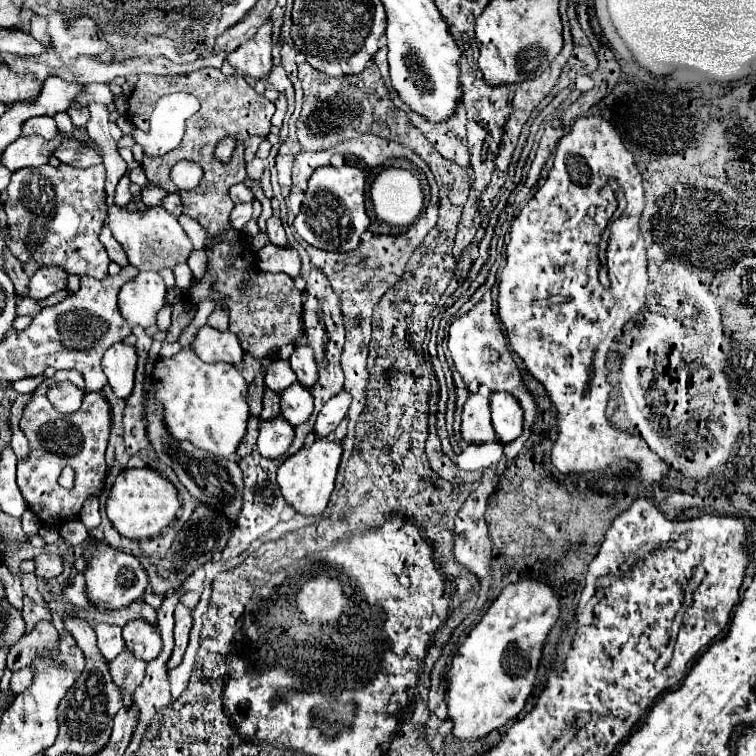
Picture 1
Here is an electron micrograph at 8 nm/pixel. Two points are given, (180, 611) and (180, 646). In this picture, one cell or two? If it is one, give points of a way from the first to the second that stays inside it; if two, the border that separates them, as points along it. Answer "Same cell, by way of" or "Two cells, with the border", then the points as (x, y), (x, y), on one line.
Same cell, by way of (181, 629)

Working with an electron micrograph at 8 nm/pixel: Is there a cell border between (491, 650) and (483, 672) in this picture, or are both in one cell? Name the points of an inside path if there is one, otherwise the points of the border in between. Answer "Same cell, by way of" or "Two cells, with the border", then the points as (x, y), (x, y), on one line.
Same cell, by way of (484, 661)

